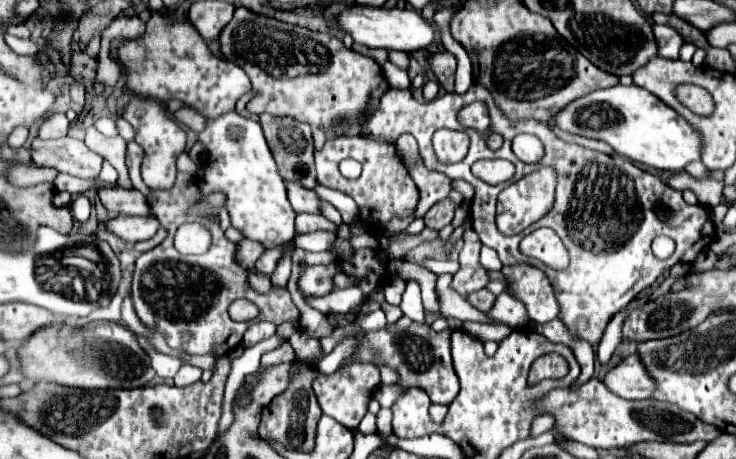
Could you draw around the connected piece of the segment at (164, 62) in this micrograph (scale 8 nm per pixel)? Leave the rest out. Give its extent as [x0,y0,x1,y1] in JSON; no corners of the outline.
[117,11,251,189]

